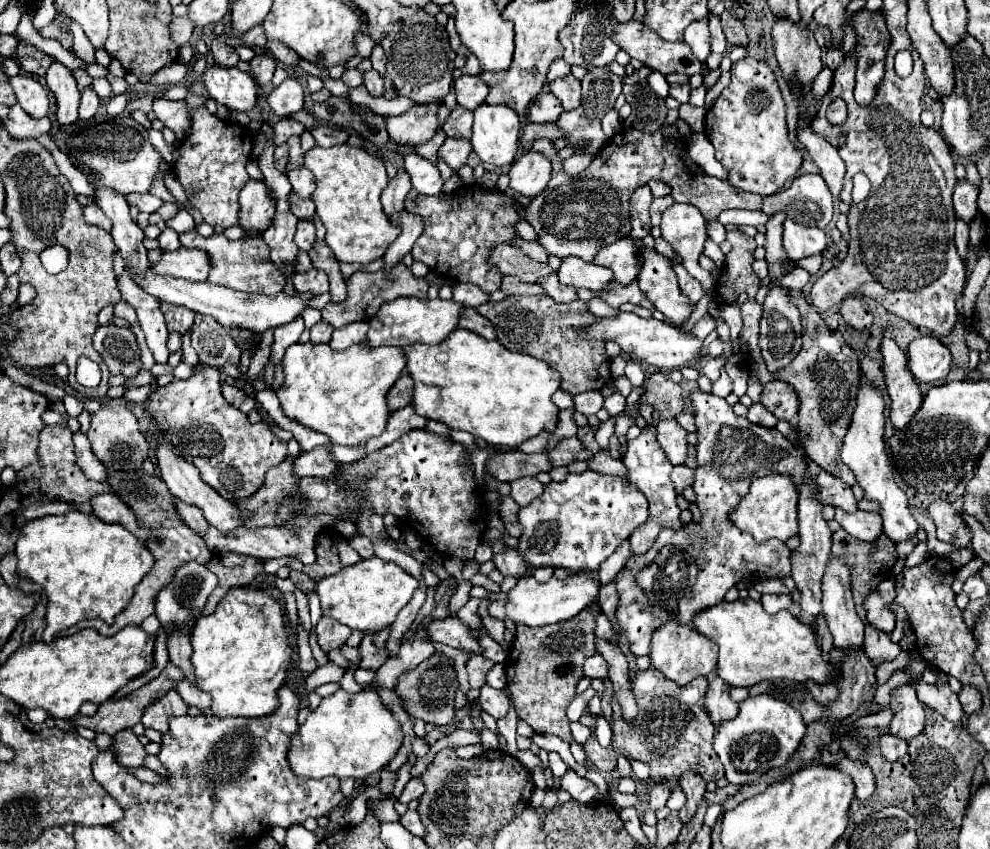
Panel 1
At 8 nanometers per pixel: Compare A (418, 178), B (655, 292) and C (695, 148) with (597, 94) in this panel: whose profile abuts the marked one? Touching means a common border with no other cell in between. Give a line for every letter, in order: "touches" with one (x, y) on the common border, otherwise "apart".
A: apart
B: apart
C: apart

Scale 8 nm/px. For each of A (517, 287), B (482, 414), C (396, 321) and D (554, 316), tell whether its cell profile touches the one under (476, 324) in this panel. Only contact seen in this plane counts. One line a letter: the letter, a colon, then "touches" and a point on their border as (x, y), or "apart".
A: apart
B: touches (476, 333)
C: touches (460, 317)
D: touches (489, 320)

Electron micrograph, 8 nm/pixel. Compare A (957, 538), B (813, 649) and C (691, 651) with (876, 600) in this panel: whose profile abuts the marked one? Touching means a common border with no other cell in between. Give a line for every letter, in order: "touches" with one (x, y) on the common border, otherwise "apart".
A: apart
B: apart
C: apart

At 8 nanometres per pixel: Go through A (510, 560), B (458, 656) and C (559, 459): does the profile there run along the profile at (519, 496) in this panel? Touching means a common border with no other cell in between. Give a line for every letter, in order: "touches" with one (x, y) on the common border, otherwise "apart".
A: apart
B: apart
C: apart

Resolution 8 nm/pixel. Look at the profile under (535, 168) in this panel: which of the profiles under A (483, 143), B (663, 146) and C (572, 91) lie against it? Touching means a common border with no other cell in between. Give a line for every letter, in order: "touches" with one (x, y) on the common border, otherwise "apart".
A: touches (515, 159)
B: touches (551, 170)
C: apart

